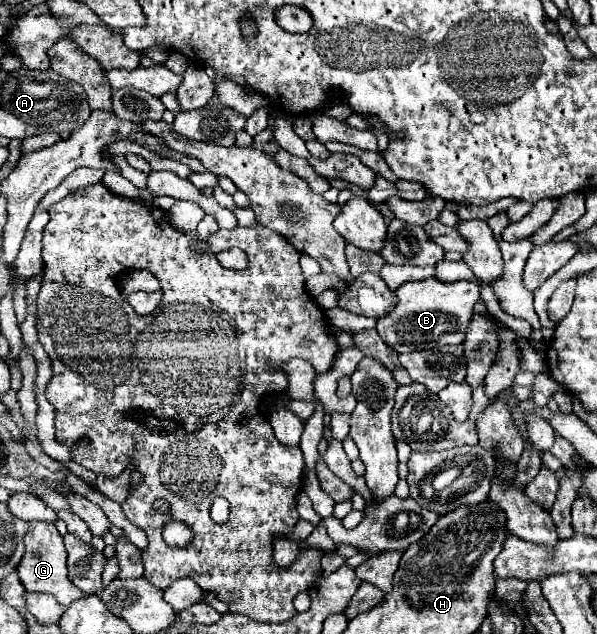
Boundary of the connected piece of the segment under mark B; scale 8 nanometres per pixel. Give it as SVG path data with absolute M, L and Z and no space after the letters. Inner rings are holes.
M430 276L418 282L406 282L396 290L398 306L386 316L378 318L378 334L398 354L414 350L430 350L446 344L462 344L466 340L466 328L472 320L472 308L480 296L476 282L440 282Z

